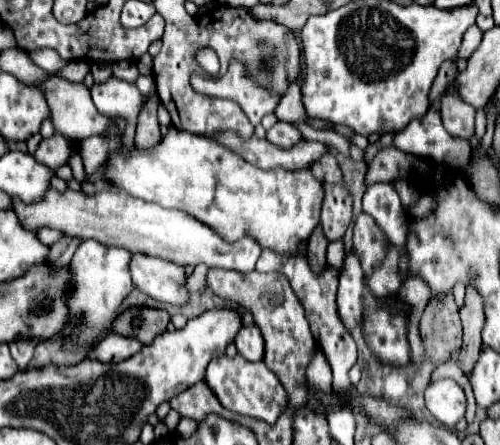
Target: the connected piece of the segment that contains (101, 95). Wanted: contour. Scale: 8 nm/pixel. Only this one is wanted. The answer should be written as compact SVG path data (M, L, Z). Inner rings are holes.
M109 78L103 84L89 88L95 108L105 116L123 116L127 124L123 133L123 144L127 149L134 146L137 114L141 110L141 92L125 80Z

